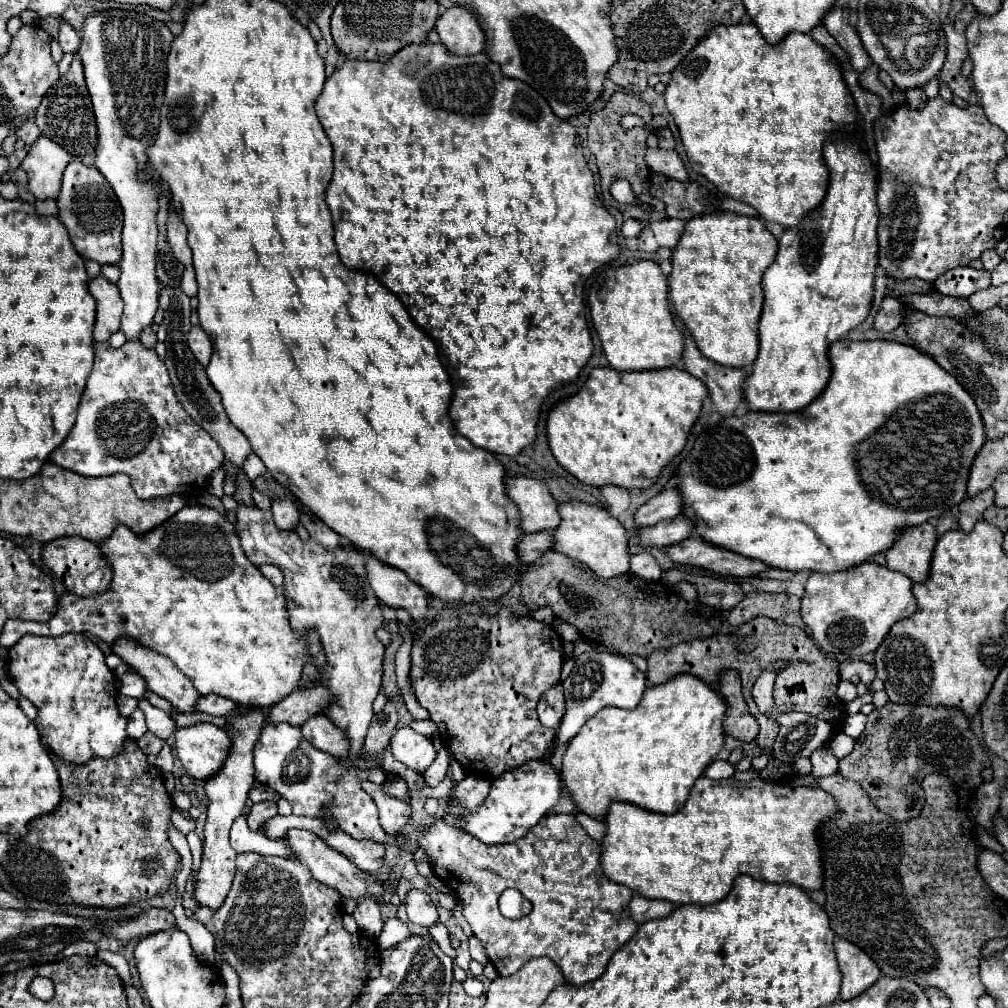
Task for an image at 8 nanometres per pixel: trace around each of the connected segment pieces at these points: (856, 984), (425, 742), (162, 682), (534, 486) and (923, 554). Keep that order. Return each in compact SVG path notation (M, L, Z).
M836 939L834 947L836 947L838 965L842 971L840 999L844 997L844 1001L848 1001L858 997L880 979L880 969L860 947L856 947L854 943L848 943L846 939Z
M402 727L392 737L392 753L398 761L406 763L416 773L424 773L436 759L436 749L430 737L416 733L410 727Z
M126 637L116 639L114 645L112 645L112 651L114 651L132 671L136 671L136 673L146 681L146 685L148 685L148 689L150 689L152 693L164 697L166 701L170 701L170 703L172 703L178 711L182 711L182 713L192 713L192 711L194 711L194 705L196 705L200 693L194 689L192 681L190 681L184 673L180 673L180 671L176 669L176 665L174 665L172 661L168 661L164 655L158 655L158 653L154 653L152 649L146 649L146 647L142 647L140 643L136 643L134 639L126 639Z
M532 477L506 479L506 493L522 513L522 531L554 531L560 525L558 501L546 483Z
M930 523L902 531L894 547L886 551L886 567L904 573L914 583L924 583L924 579L930 575L936 541L936 529Z

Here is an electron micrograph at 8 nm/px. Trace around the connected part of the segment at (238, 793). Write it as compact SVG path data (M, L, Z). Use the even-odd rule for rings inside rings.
M246 709L246 713L234 713L234 715L228 715L226 719L232 723L226 729L228 735L232 735L232 751L230 751L224 767L218 771L218 775L204 781L204 789L210 799L210 805L208 805L208 819L206 819L206 829L204 829L202 867L200 867L200 873L196 875L196 891L194 891L196 901L202 907L208 907L214 911L224 903L224 899L232 887L234 873L236 873L236 865L234 865L236 851L230 847L228 835L230 835L232 823L236 821L236 817L242 813L242 809L246 805L248 791L252 789L252 783L254 783L252 747L264 727L264 715L258 709Z

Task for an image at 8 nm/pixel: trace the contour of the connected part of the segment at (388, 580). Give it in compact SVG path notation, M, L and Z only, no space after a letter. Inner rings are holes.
M364 553L364 557L368 567L368 581L380 603L392 609L406 609L414 621L426 619L428 593L420 585L412 583L402 571L386 567L368 553Z

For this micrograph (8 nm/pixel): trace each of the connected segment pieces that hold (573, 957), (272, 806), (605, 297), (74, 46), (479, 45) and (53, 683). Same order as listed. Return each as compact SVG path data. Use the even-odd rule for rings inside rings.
M550 813L522 839L506 845L484 845L472 835L450 827L444 819L434 819L430 825L424 825L418 847L430 857L434 873L456 893L456 899L464 903L462 913L474 935L484 943L486 953L500 975L516 973L534 957L548 957L560 967L570 985L586 985L604 973L610 957L624 947L638 929L628 913L628 903L634 891L612 883L604 875L600 863L602 847L582 829L574 813ZM504 889L518 889L528 901L532 901L532 913L522 919L504 917L498 909L498 897Z
M264 801L264 803L254 803L252 811L248 815L248 827L252 831L258 831L262 823L266 823L270 817L274 817L276 811L276 803L274 801Z
M636 261L614 271L602 291L588 295L592 323L602 349L616 371L656 371L676 367L684 353L684 335L676 327L668 303L668 279L654 261Z
M66 21L60 23L60 33L58 33L56 41L60 43L64 53L72 53L72 55L76 55L78 47L80 47L80 35Z
M450 7L440 13L436 31L452 55L476 55L484 49L484 33L476 17L464 7Z
M68 633L60 637L24 635L8 653L8 677L14 681L20 695L36 705L36 727L40 731L42 743L64 763L88 763L92 757L110 759L126 749L128 719L122 717L116 707L118 681L104 663L104 653L84 633Z

